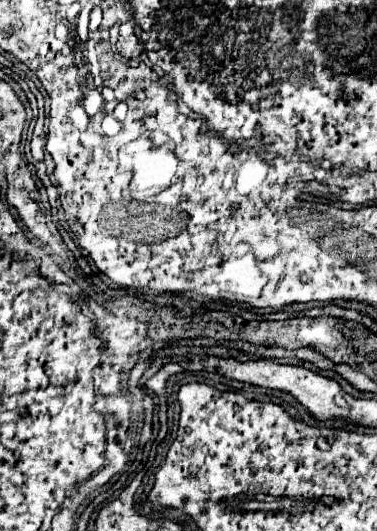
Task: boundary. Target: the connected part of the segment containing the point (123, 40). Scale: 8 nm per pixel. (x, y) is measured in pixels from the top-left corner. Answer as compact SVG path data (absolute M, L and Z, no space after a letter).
M122 23L120 25L120 34L116 44L118 52L127 59L136 58L140 52L140 41L137 35L133 32L123 32Z

